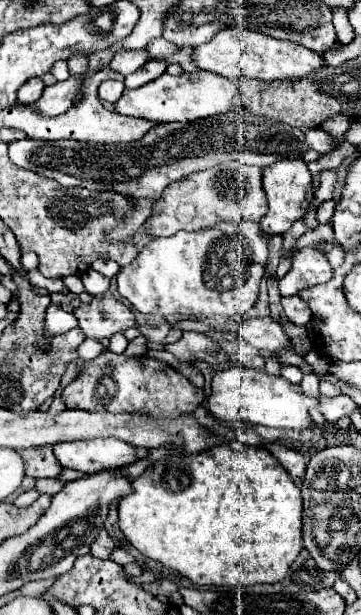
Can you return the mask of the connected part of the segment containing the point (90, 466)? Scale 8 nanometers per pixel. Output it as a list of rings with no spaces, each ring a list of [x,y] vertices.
[[[95,438],[81,442],[61,442],[53,446],[63,468],[79,472],[99,472],[129,466],[137,460],[135,448],[117,438]]]

